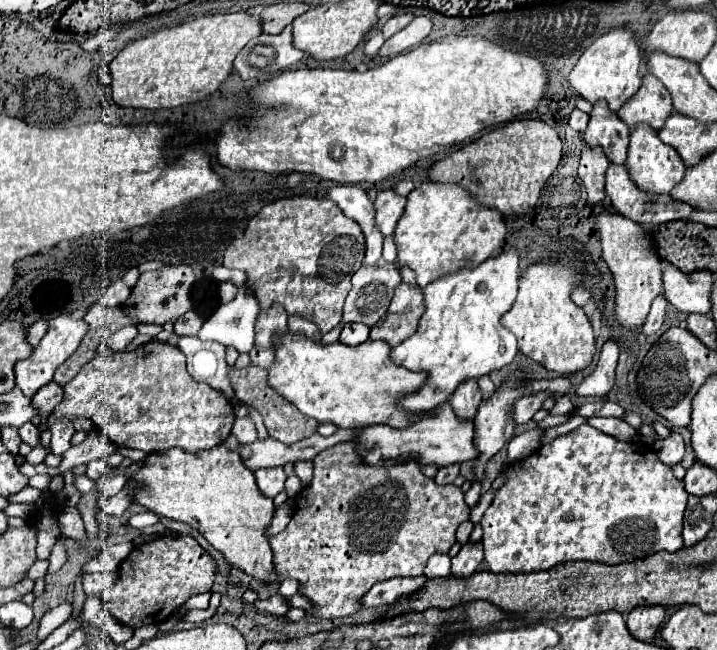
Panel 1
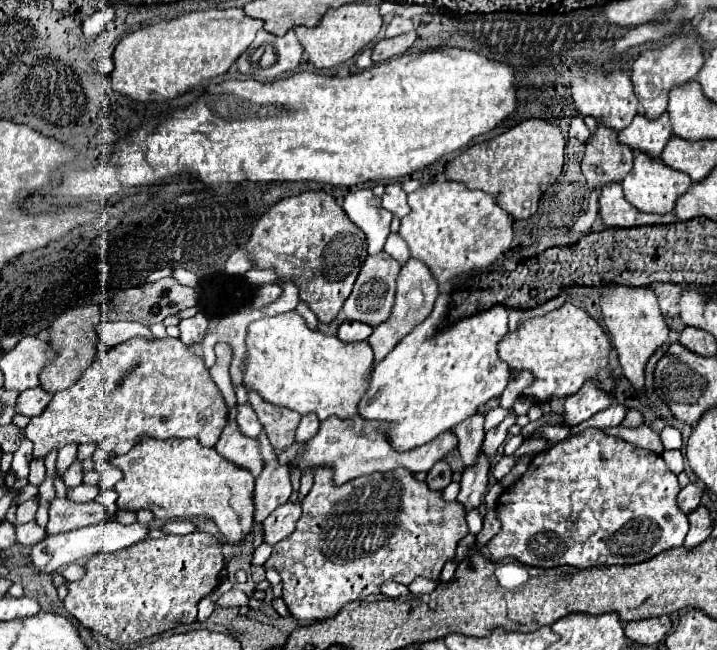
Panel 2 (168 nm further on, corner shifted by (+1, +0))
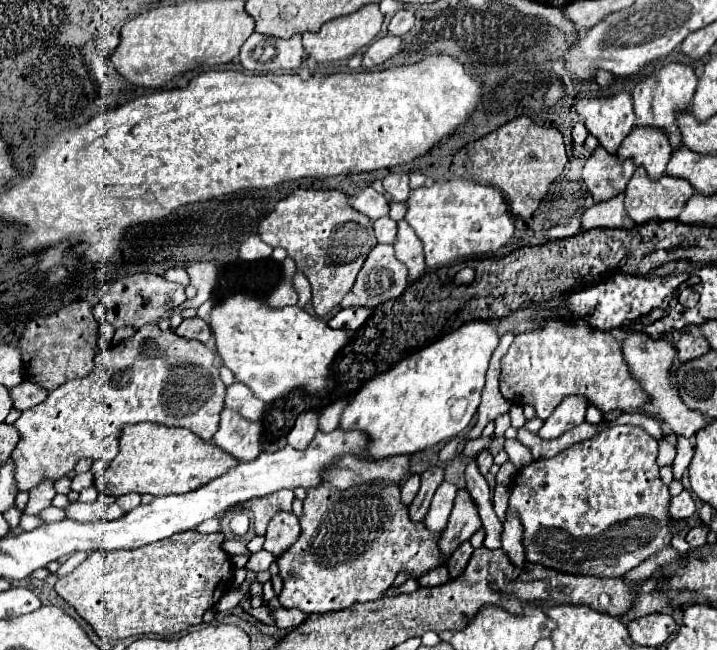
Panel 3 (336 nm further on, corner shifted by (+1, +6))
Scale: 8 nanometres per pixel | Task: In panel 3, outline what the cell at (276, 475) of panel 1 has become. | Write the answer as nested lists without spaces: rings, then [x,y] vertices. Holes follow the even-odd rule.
[[[281,490],[281,494],[269,494],[265,498],[253,498],[243,504],[238,504],[235,507],[229,509],[221,518],[231,518],[234,515],[234,511],[238,509],[249,508],[253,512],[253,526],[255,526],[255,532],[259,536],[265,534],[267,530],[267,524],[269,520],[273,518],[275,512],[279,510],[291,510],[291,502],[293,502],[295,494],[293,490]]]

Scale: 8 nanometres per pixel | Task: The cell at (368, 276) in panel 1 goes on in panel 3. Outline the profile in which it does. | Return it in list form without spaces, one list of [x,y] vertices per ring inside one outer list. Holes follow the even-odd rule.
[[[377,244],[359,270],[351,292],[355,296],[355,306],[377,308],[383,302],[399,298],[405,286],[407,270],[395,258],[393,246]]]

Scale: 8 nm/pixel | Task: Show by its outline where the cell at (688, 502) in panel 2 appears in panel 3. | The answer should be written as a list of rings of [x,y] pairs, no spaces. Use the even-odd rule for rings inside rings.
[[[683,490],[679,496],[671,498],[669,512],[673,512],[673,518],[689,518],[695,512],[695,502],[691,498],[691,492]]]

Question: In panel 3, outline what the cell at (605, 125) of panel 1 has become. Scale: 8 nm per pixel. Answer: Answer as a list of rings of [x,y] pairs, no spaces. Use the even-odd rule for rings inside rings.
[[[597,146],[589,160],[585,162],[583,182],[593,194],[593,200],[601,202],[623,192],[629,178],[633,176],[633,170],[633,160],[621,160],[617,154],[609,154],[605,148]]]

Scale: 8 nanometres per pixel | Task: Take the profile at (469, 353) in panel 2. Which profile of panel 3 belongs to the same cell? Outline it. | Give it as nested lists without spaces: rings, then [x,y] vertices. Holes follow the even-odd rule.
[[[473,320],[463,324],[453,334],[445,334],[435,344],[365,382],[345,408],[339,426],[367,432],[373,442],[365,456],[373,460],[423,452],[457,436],[479,408],[485,374],[497,344],[499,332],[491,322]]]

